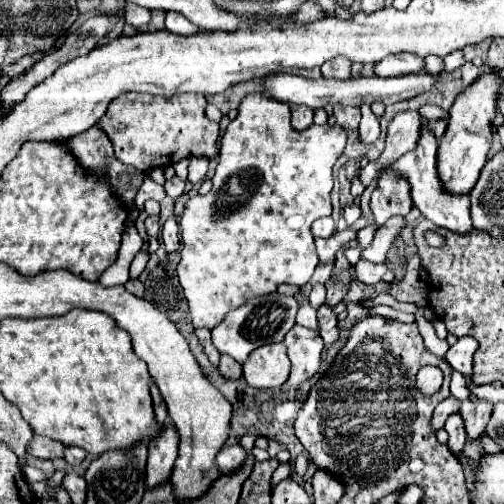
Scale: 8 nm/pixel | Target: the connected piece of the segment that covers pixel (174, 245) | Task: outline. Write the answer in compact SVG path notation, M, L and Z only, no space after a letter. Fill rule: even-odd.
M174 215L168 217L166 223L162 225L162 233L160 233L160 237L162 237L162 243L164 243L164 247L166 247L168 253L170 253L170 251L178 251L178 247L180 247L180 239L178 239L178 223L176 223Z

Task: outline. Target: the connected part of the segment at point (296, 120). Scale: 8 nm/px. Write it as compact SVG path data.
M292 105L290 111L292 111L292 127L294 129L302 131L308 125L312 125L312 109L308 109L306 105Z

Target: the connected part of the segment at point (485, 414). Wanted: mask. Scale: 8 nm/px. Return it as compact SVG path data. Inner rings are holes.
M470 397L468 401L462 401L460 417L464 419L468 439L476 441L480 435L486 433L490 413L492 413L492 403L488 403L488 401L482 401L482 399L476 399L476 397Z

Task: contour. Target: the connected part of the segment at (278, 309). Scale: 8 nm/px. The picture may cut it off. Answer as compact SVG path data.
M268 293L264 297L254 297L240 305L238 309L224 315L224 319L212 329L212 341L220 353L228 353L238 363L244 363L248 355L266 345L266 343L278 343L284 339L284 335L294 327L298 303L294 297L286 297L280 293Z

